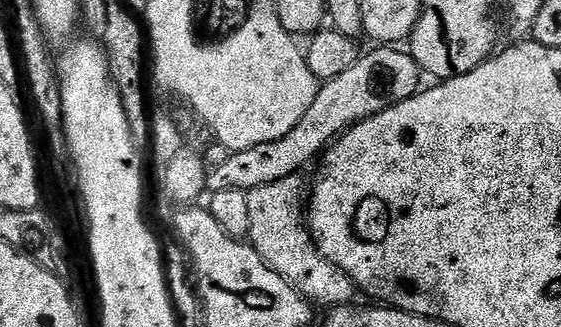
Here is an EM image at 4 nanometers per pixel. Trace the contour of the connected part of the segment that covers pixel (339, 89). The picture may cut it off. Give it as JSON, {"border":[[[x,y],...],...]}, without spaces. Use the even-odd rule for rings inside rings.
{"border":[[[379,44],[367,55],[356,57],[353,68],[341,72],[341,76],[326,79],[320,85],[309,112],[290,132],[279,141],[254,145],[253,148],[234,151],[215,170],[208,173],[206,186],[210,193],[229,190],[256,190],[265,184],[294,177],[306,162],[320,157],[336,138],[357,122],[363,122],[374,114],[385,112],[390,106],[401,104],[418,94],[421,89],[421,71],[417,60],[403,48],[391,44]]]}

